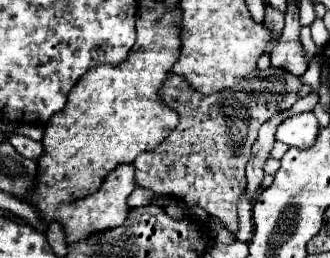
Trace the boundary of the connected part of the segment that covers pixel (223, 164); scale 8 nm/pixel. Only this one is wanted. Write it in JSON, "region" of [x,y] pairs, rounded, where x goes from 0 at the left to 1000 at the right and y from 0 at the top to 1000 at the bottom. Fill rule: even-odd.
{"region":[[[818,256],[812,271],[770,271],[715,341],[618,372],[552,295],[521,287],[491,333],[491,388],[545,442],[545,473],[479,574],[406,620],[418,721],[552,767],[570,798],[600,791],[667,845],[697,899],[715,899],[715,783],[745,729],[739,651],[776,512],[830,434],[867,426],[903,388],[909,333],[897,295]]]}

